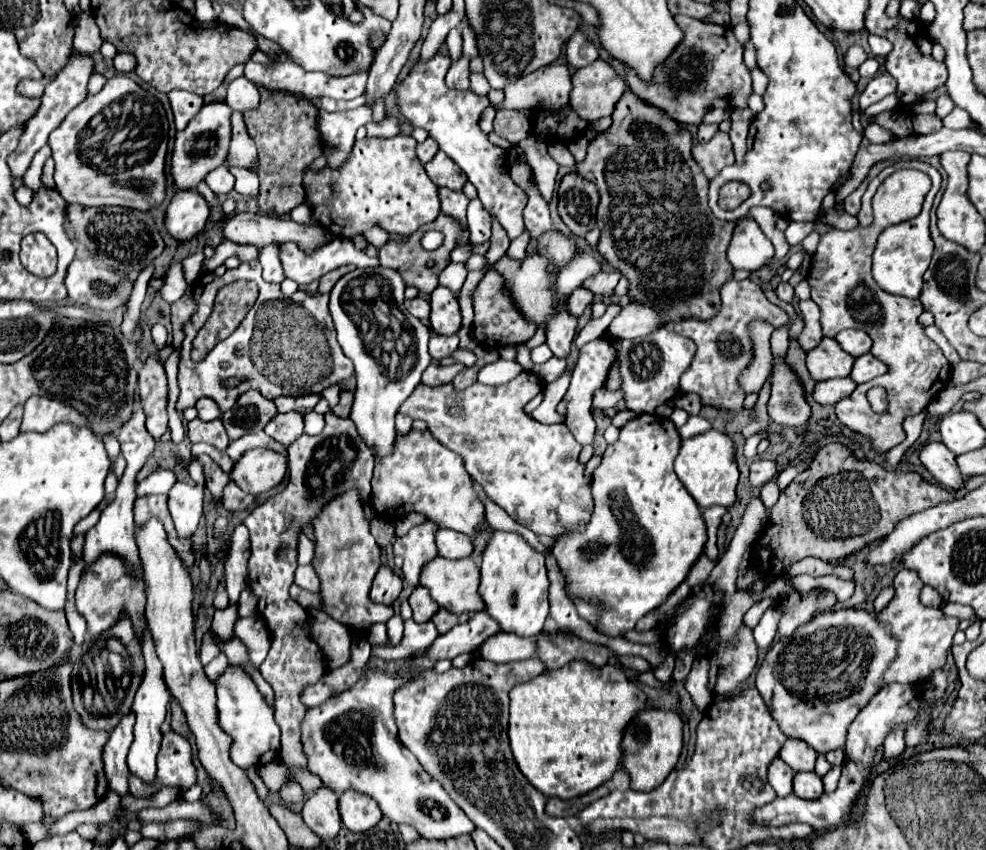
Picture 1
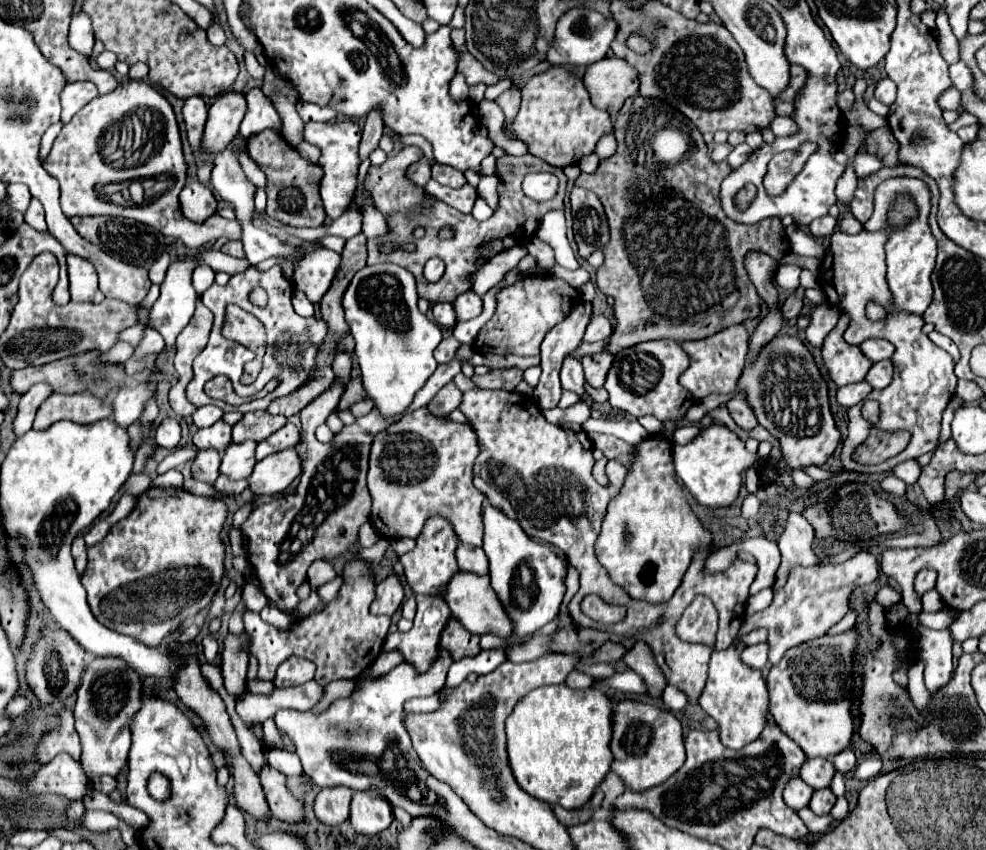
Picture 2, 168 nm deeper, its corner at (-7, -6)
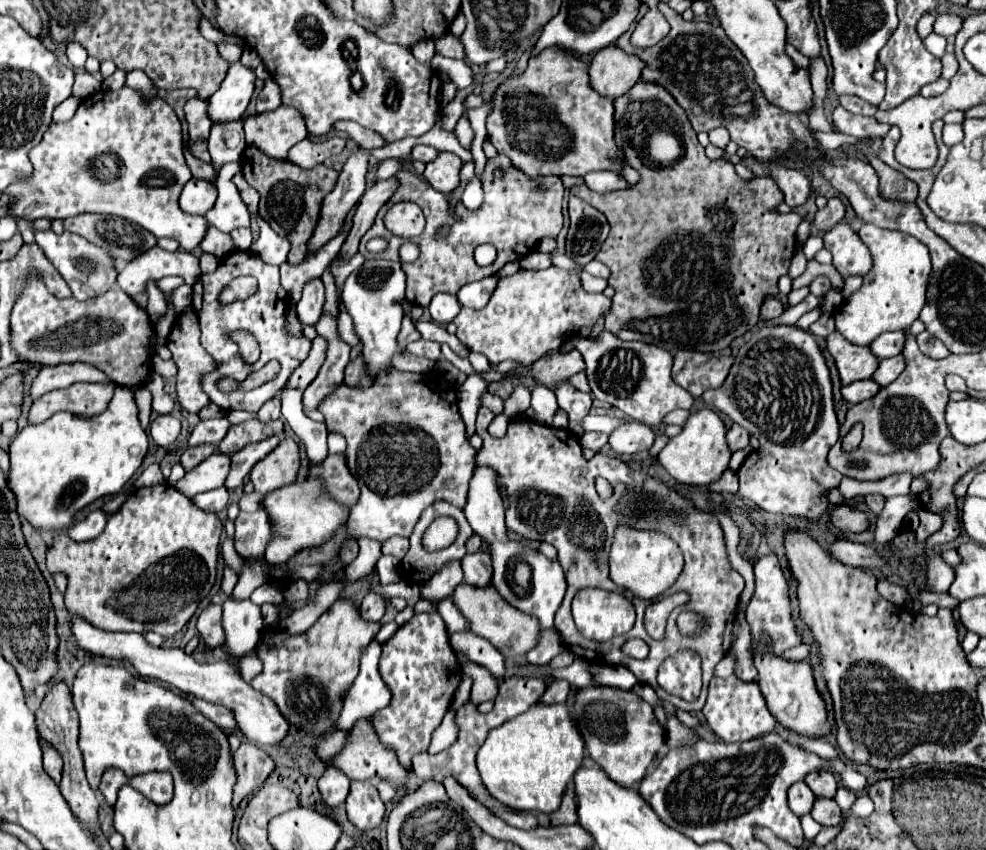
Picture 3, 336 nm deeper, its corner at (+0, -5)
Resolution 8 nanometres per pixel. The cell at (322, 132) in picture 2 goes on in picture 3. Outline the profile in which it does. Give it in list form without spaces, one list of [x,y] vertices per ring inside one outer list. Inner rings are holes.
[[[278,106],[270,112],[250,114],[244,118],[246,142],[264,150],[272,158],[286,160],[288,150],[308,136],[304,118],[292,106]]]

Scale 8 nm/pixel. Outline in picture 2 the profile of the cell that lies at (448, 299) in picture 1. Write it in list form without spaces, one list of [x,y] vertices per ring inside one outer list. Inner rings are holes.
[[[467,291],[455,299],[455,311],[457,311],[457,321],[467,321],[477,317],[483,311],[483,297],[477,295],[475,291]]]

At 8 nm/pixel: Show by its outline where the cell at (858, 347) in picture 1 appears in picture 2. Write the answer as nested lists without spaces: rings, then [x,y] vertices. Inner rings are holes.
[[[867,339],[859,347],[875,363],[883,361],[883,359],[891,359],[891,355],[895,353],[895,345],[891,341],[887,341],[887,339]]]

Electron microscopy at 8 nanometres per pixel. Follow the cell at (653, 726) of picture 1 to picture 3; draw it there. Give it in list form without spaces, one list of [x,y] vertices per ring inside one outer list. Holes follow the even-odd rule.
[[[586,686],[578,692],[572,712],[574,712],[578,728],[584,736],[588,756],[594,762],[598,762],[598,766],[608,774],[610,780],[614,780],[616,784],[620,784],[624,788],[636,786],[646,776],[650,764],[656,760],[658,750],[664,748],[666,730],[658,724],[654,712],[652,712],[652,706],[648,702],[644,702],[642,698],[638,698],[636,694],[632,694],[632,692],[612,688],[612,686]]]

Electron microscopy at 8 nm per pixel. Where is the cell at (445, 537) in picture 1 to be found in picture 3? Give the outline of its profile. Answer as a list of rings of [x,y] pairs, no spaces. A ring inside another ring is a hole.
[[[476,552],[476,554],[466,554],[462,560],[462,572],[464,580],[472,586],[486,586],[492,578],[492,562],[488,552]]]

